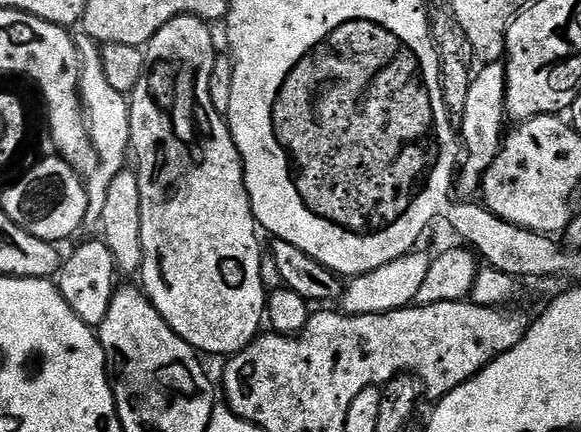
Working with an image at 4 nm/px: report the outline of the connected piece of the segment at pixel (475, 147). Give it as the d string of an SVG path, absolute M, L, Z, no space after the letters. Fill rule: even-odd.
M493 62L482 66L470 82L464 122L458 131L464 147L464 159L456 176L456 190L460 196L470 198L479 193L483 176L501 150L504 141L506 112L506 68L503 63Z

